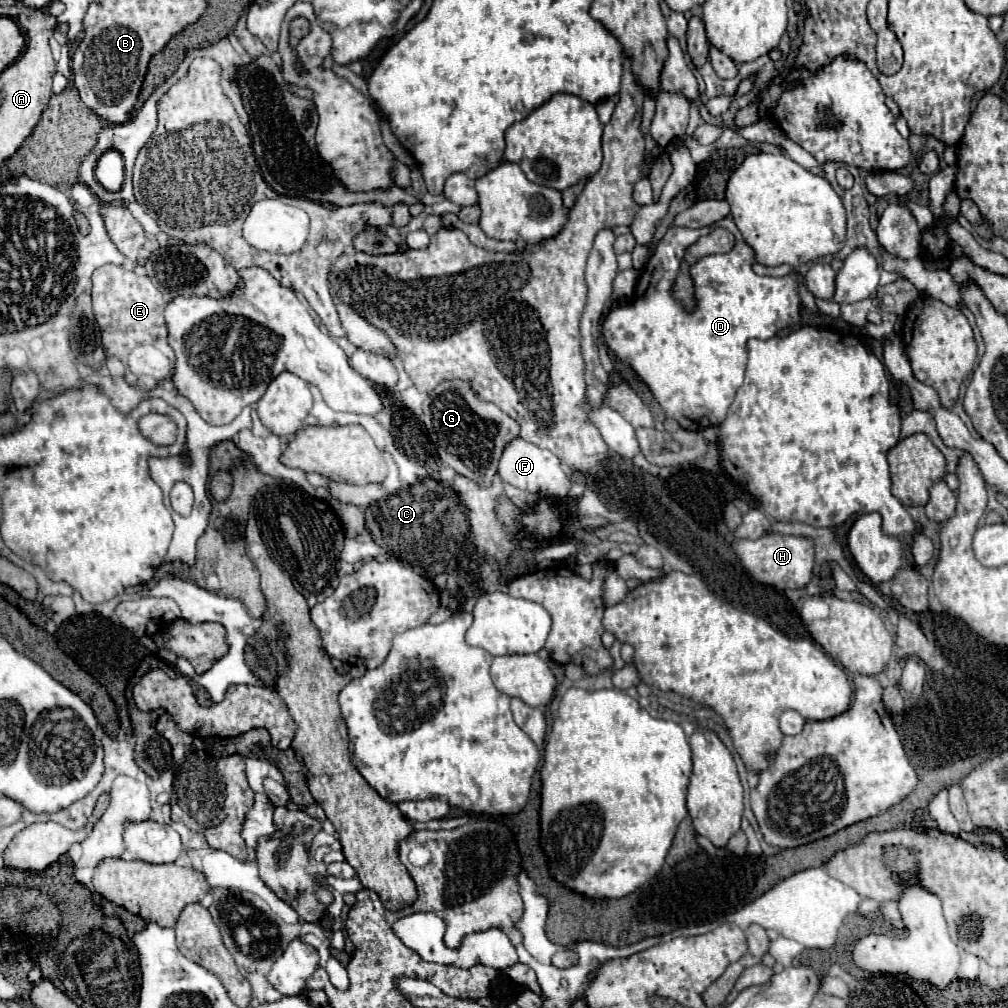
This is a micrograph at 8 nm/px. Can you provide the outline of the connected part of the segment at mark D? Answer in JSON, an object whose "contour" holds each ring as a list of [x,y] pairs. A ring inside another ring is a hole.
{"contour":[[[725,217],[725,219],[721,219],[721,221],[717,221],[717,223],[713,223],[713,225],[709,225],[709,227],[703,227],[703,229],[687,229],[687,227],[669,227],[669,231],[665,233],[665,237],[657,243],[657,247],[655,247],[655,253],[649,257],[649,261],[645,263],[645,267],[639,271],[639,281],[637,281],[637,287],[635,287],[635,295],[633,295],[633,301],[631,303],[621,303],[621,305],[615,305],[605,317],[603,317],[603,325],[601,325],[601,333],[603,333],[603,339],[605,339],[605,343],[607,343],[607,347],[609,349],[613,349],[613,353],[621,359],[621,361],[625,361],[625,363],[629,363],[631,365],[631,369],[645,381],[645,385],[651,389],[651,393],[653,393],[653,397],[657,399],[657,403],[663,407],[663,411],[665,411],[665,415],[667,417],[671,417],[671,419],[675,419],[683,429],[689,429],[689,431],[699,431],[699,429],[707,429],[707,427],[717,427],[717,425],[721,425],[723,421],[725,421],[725,417],[727,417],[727,409],[729,409],[729,405],[733,403],[733,397],[735,397],[735,393],[737,393],[737,389],[743,385],[743,375],[745,375],[745,367],[747,367],[747,341],[749,339],[771,339],[771,337],[775,337],[777,335],[777,331],[783,331],[783,329],[787,329],[787,327],[795,327],[795,325],[799,325],[799,319],[801,319],[801,299],[799,299],[799,285],[803,283],[803,277],[799,275],[799,273],[791,273],[791,275],[785,275],[785,277],[759,277],[759,275],[755,275],[753,273],[753,269],[751,269],[751,265],[753,265],[753,261],[755,261],[755,257],[753,257],[753,251],[751,251],[751,247],[743,241],[743,237],[741,237],[741,233],[739,233],[739,229],[735,227],[735,223],[733,223],[733,219],[731,217]],[[715,227],[725,227],[725,229],[729,229],[733,235],[735,235],[735,247],[729,251],[729,253],[723,253],[723,255],[705,255],[705,257],[701,257],[699,261],[695,261],[693,265],[691,265],[691,277],[693,277],[693,283],[695,283],[695,299],[697,299],[697,309],[693,311],[693,313],[687,313],[687,311],[683,311],[683,307],[673,299],[673,295],[671,295],[671,287],[673,287],[673,281],[675,281],[675,275],[679,273],[679,267],[681,267],[681,263],[683,263],[683,257],[685,257],[685,253],[687,253],[687,249],[691,247],[691,245],[695,245],[701,237],[705,237],[705,235],[709,235]]]}

